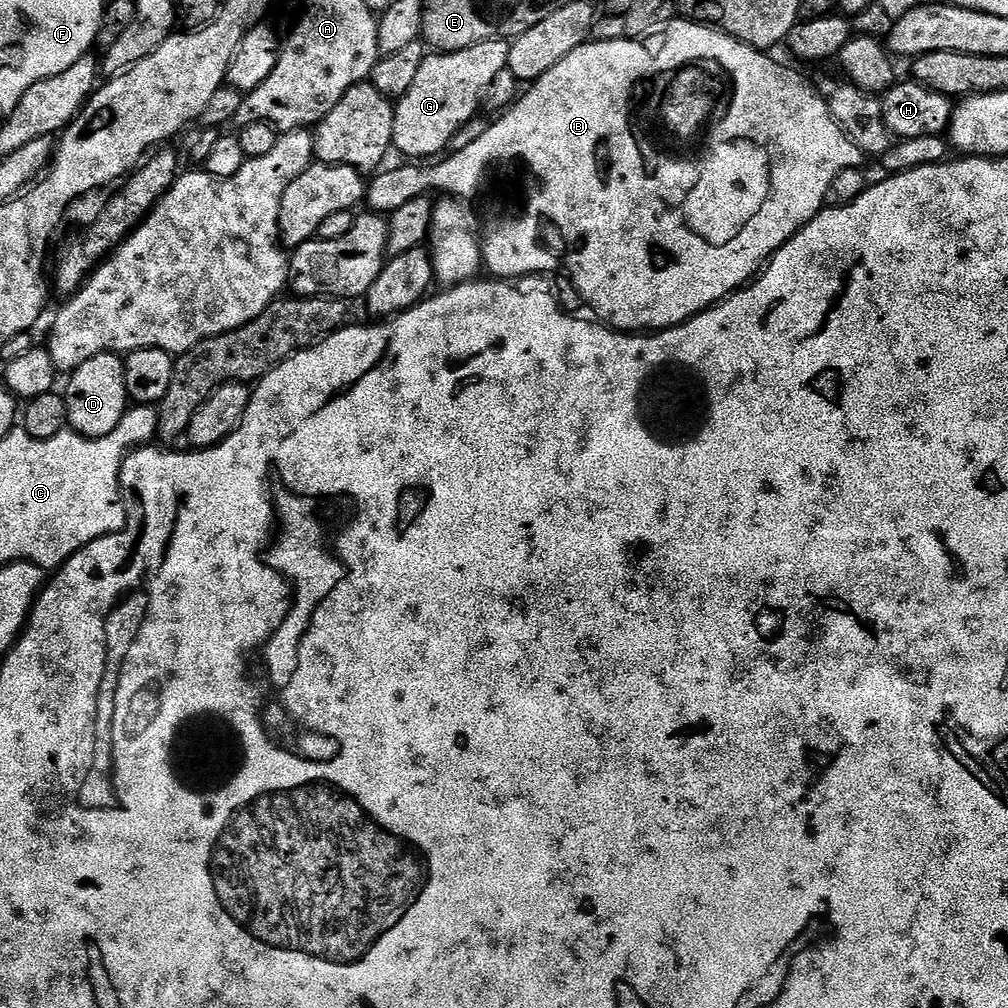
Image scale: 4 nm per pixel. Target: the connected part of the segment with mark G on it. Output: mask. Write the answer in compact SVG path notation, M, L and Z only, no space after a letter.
M487 40L457 52L425 55L410 90L394 104L392 143L395 151L400 151L404 158L439 157L454 134L458 134L466 122L475 120L481 111L480 103L483 100L485 103L494 78L508 66L508 45L508 40Z

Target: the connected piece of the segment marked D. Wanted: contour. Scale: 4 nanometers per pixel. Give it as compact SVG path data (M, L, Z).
M103 352L90 358L90 362L82 362L82 366L78 366L67 380L68 389L63 389L62 395L66 402L71 431L92 440L113 432L130 407L124 381L123 359L117 353Z

